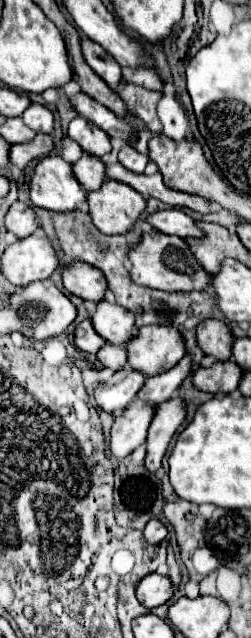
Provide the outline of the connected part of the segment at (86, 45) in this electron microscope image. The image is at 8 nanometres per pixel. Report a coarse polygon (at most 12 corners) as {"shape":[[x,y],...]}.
{"shape":[[82,40],[86,64],[114,90],[120,64],[100,44]]}

